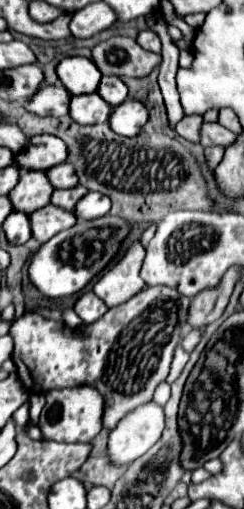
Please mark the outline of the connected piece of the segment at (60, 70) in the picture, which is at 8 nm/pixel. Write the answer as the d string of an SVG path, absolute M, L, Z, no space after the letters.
M81 56L63 58L57 66L57 76L71 94L95 92L101 80L101 72L97 70L97 66L89 58Z

